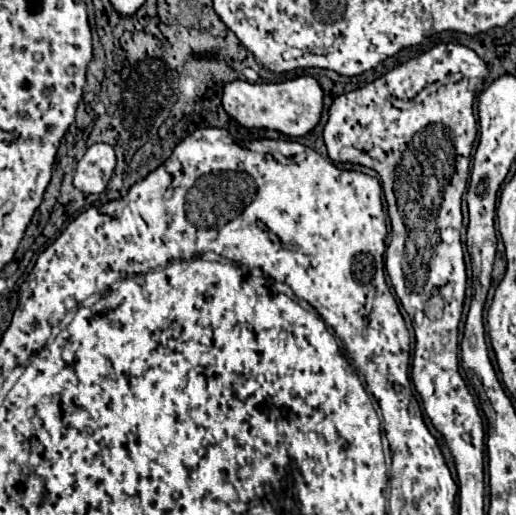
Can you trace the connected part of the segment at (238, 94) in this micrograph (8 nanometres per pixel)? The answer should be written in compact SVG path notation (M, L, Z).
M301 76L279 84L251 84L233 80L225 84L221 104L225 112L243 128L269 128L297 138L305 136L317 126L323 112L323 90L311 76Z

